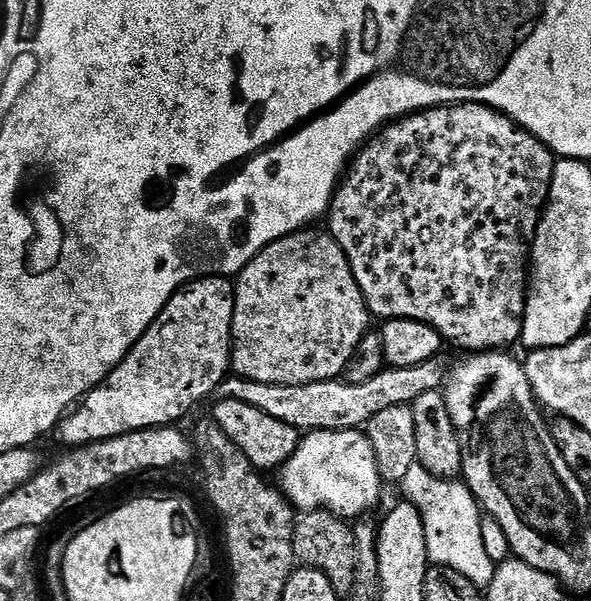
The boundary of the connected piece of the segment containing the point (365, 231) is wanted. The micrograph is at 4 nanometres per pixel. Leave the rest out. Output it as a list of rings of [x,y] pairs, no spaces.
[[[437,105],[434,109],[421,109],[418,113],[409,113],[407,117],[399,118],[375,134],[355,154],[346,176],[341,180],[338,188],[342,191],[342,199],[332,199],[332,203],[338,205],[329,205],[326,214],[327,228],[330,230],[332,237],[342,247],[342,251],[348,256],[348,262],[352,268],[354,279],[358,283],[360,290],[364,292],[364,301],[368,304],[369,314],[373,318],[379,319],[406,319],[407,321],[424,321],[430,327],[439,331],[441,338],[445,342],[453,341],[460,349],[472,349],[468,351],[504,351],[515,341],[521,340],[524,331],[524,302],[526,300],[526,290],[530,285],[530,250],[532,247],[532,238],[536,236],[536,229],[540,225],[541,216],[548,203],[548,192],[552,186],[552,172],[556,170],[557,158],[551,149],[544,145],[533,133],[527,133],[525,129],[520,128],[516,122],[512,121],[498,109],[492,109],[489,105]]]

